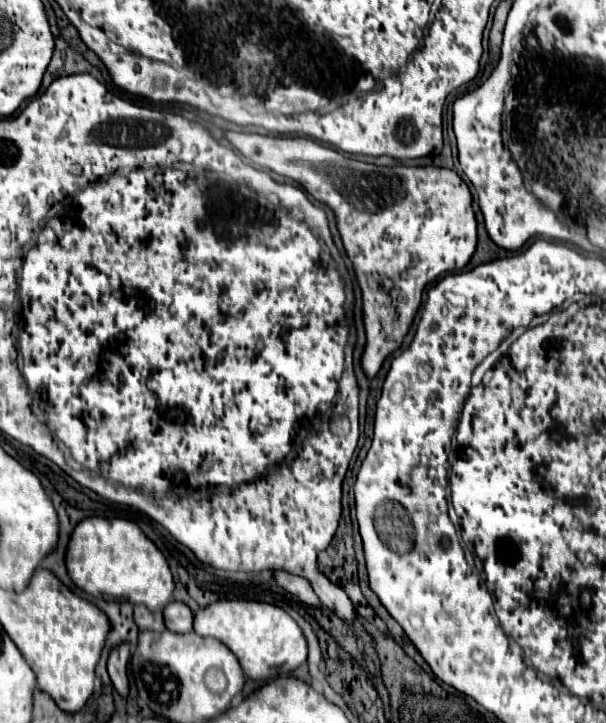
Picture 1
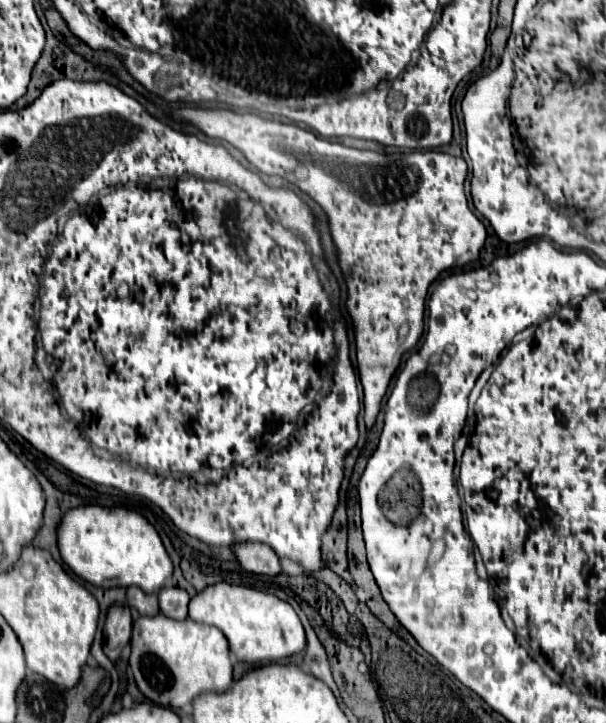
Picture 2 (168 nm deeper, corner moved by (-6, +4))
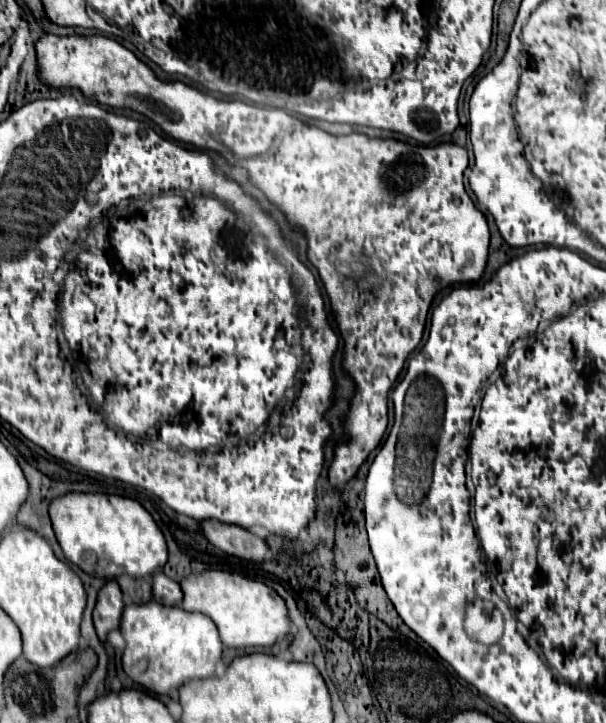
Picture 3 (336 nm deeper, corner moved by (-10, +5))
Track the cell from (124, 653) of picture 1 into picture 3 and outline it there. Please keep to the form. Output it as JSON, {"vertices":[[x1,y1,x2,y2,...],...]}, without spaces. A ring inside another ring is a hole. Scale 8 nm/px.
{"vertices":[[110,580,98,594,98,604,94,608,94,626,98,632,98,638,102,642,108,640,108,634,112,630,120,628,122,620,122,610,124,610,124,600,122,600,122,590,120,586]]}

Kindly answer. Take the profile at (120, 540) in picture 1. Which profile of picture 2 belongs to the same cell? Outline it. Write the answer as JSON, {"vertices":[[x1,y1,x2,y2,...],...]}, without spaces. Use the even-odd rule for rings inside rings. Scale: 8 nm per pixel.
{"vertices":[[80,505,68,509,58,523,58,549,62,561,94,585,100,585,100,579,118,579,122,587,138,585,144,593,158,593,174,571,156,529,146,517,124,507]]}

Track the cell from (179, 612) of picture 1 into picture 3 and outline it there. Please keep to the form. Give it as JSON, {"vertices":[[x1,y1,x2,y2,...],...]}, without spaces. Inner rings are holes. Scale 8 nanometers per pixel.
{"vertices":[[156,572,154,574,152,592,154,592,154,600,158,604,164,604,164,606,180,606,182,604,182,598,184,598,180,584,174,582,174,580,170,580,162,572]]}

